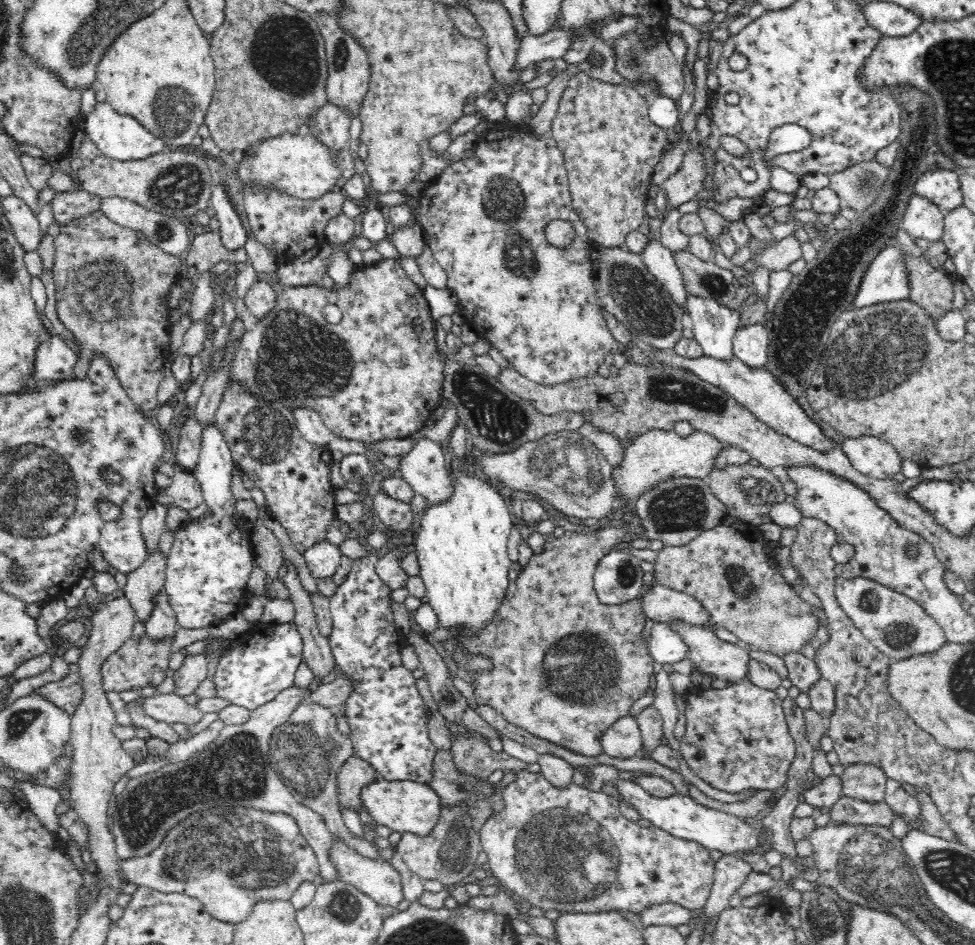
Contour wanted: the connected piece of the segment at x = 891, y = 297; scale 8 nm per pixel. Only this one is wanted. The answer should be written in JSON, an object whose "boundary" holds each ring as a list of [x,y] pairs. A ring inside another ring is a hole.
{"boundary":[[[900,246],[884,248],[874,256],[862,274],[852,310],[908,299],[910,287],[902,256],[904,252]]]}

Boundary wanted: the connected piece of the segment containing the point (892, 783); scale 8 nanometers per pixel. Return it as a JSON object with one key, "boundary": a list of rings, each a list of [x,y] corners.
{"boundary":[[[889,778],[886,784],[884,800],[894,809],[896,820],[890,828],[899,839],[910,829],[916,829],[917,816],[920,812],[920,804],[916,796],[911,796],[904,791],[900,781]]]}

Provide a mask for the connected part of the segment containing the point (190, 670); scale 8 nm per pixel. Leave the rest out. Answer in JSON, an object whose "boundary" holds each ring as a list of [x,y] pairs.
{"boundary":[[[203,654],[186,657],[173,675],[172,693],[182,699],[194,696],[198,686],[206,680],[206,674],[208,674],[208,662]]]}

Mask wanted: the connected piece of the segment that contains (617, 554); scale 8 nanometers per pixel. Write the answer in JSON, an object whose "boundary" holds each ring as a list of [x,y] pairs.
{"boundary":[[[616,548],[605,554],[597,563],[593,574],[599,601],[615,605],[638,599],[642,588],[641,560]]]}

